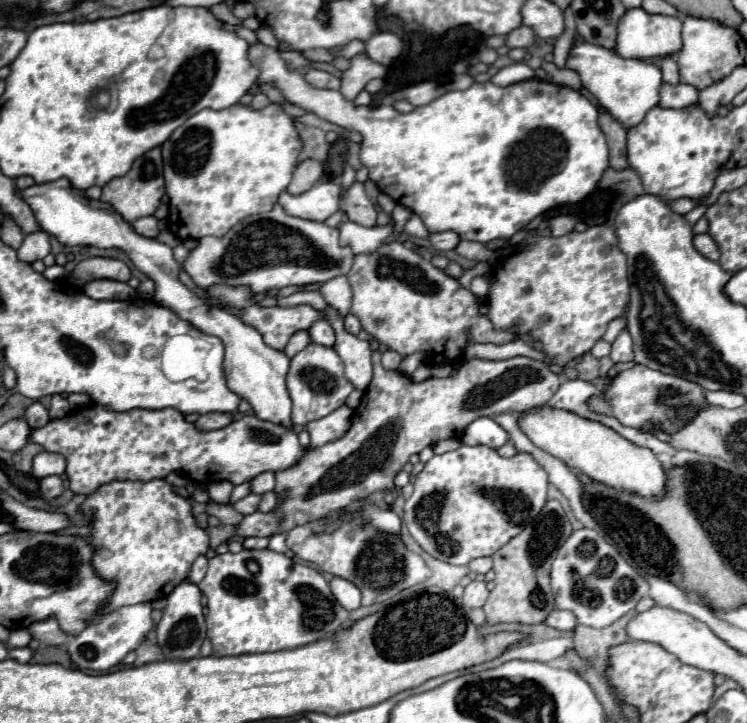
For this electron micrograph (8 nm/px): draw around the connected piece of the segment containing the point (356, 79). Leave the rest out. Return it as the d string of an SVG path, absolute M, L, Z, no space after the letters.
M356 55L354 59L350 59L350 69L342 73L340 93L344 95L344 99L354 101L356 95L366 87L366 83L376 77L386 77L386 67L366 55Z

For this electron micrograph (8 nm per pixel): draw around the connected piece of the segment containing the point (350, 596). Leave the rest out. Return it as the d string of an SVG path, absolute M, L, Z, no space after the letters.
M334 577L330 581L330 589L334 593L334 597L338 599L338 603L346 609L346 611L352 611L352 609L358 609L360 607L360 589L350 583L348 579L342 579L342 577Z

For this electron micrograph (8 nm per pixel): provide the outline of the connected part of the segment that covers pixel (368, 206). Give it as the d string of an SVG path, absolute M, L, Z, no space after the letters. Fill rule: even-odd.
M354 181L346 191L342 191L342 211L348 215L350 221L358 225L374 227L376 223L374 203L368 199L364 185L358 181Z

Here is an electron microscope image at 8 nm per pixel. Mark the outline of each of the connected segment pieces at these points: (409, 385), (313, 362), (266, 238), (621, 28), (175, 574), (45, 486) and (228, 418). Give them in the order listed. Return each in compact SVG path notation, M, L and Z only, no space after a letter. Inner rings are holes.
M378 351L372 353L372 365L374 377L360 407L354 411L356 415L352 417L348 433L322 447L310 447L296 465L278 471L274 491L276 495L288 493L280 511L256 511L246 515L234 527L234 535L246 539L286 533L296 525L330 515L346 507L350 501L368 497L374 491L392 491L394 477L408 463L410 455L420 453L424 447L436 445L442 439L458 439L466 425L478 417L520 413L532 407L542 407L562 383L562 377L552 373L544 361L528 357L512 357L506 361L470 359L462 363L456 375L446 379L430 377L422 383L414 383L398 371L384 369Z
M310 343L304 351L292 357L286 385L292 399L292 421L296 425L306 425L308 421L322 419L330 411L344 405L346 397L354 389L352 383L344 377L344 363L338 357L338 353L332 347L322 347L318 343ZM306 405L314 405L314 417L300 417L300 407L306 407Z
M276 203L272 211L262 215L252 215L232 227L224 237L204 237L198 241L198 247L190 251L188 259L184 261L184 271L194 279L198 287L210 285L250 285L254 293L262 293L268 289L282 289L286 285L306 285L306 283L324 283L338 275L348 275L354 263L354 253L348 245L340 245L338 229L328 227L326 223L306 221L298 217L290 217L284 209Z
M642 7L628 9L618 23L618 37L614 49L620 57L626 59L662 59L680 51L682 47L680 31L682 31L682 21L678 17L652 15L646 13Z
M154 479L148 483L112 481L108 485L102 485L96 493L88 495L82 503L82 511L92 519L94 525L92 545L96 549L96 555L92 559L92 565L104 579L116 581L116 591L110 603L104 607L106 613L124 605L168 597L170 591L186 579L194 559L208 551L208 535L196 525L188 501L176 495L164 479Z
M48 475L48 477L40 479L40 493L42 493L44 499L50 501L50 499L58 497L62 491L64 491L62 489L62 479L58 475Z
M206 413L206 415L200 415L200 419L196 421L196 427L204 431L212 431L212 429L226 427L228 423L232 423L232 413Z

